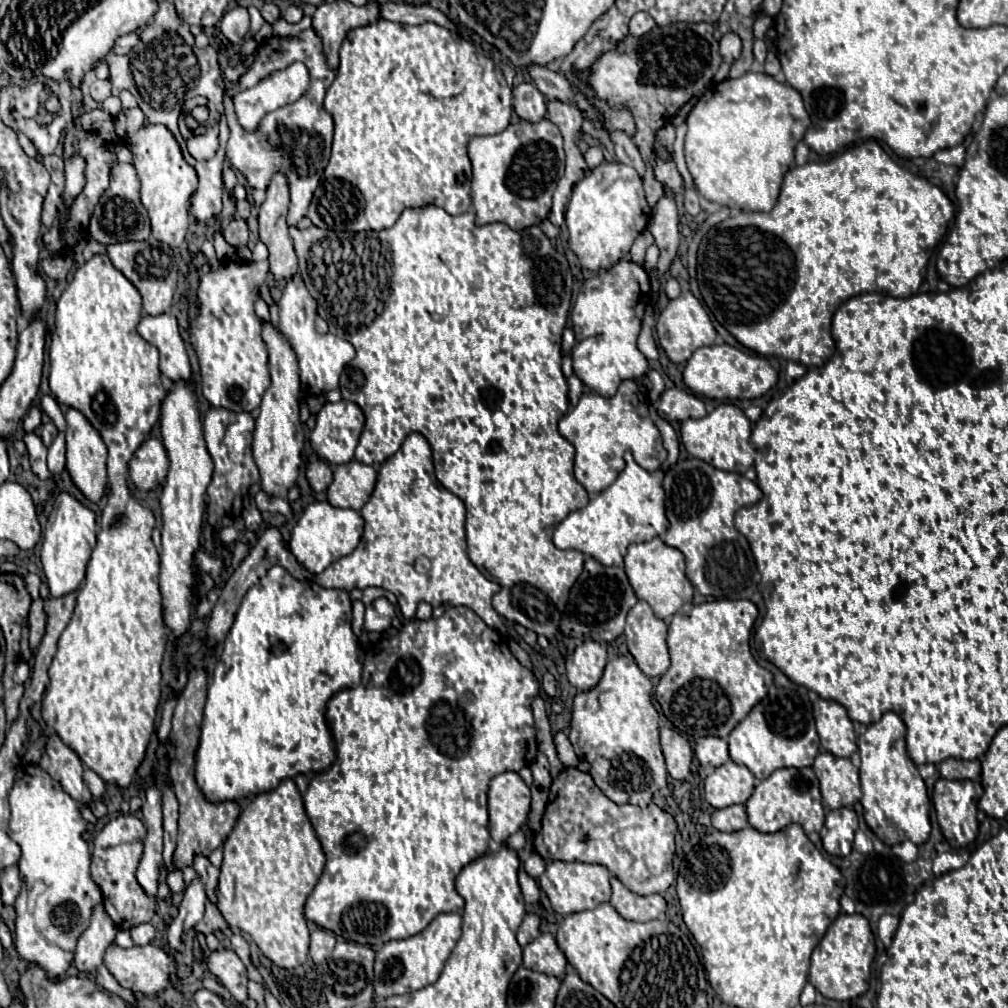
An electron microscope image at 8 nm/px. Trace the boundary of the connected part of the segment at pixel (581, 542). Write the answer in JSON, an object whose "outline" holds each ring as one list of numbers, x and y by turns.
{"outline":[[631,455,625,457,627,467,619,473,615,483,601,491,587,507,573,511,563,519,553,535,557,549,575,549,585,555,591,555,595,561,609,565,623,565,625,551,631,543,645,543,657,537,667,529,669,521,665,517,665,493,661,487,663,471,645,471,641,469]]}

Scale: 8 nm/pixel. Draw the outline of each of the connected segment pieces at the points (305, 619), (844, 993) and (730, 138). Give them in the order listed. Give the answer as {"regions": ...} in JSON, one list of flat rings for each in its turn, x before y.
{"regions":[[[271,567,243,597,207,691,195,773,205,797,211,801,239,801,247,795,271,791,283,779,299,773,319,773,331,767,335,743,327,727,325,707,333,693,361,683,361,657,364,652,351,629,349,593,325,589,313,581,297,581,283,567]],[[839,913,837,919,831,923,819,945,813,949,811,955,811,969,809,969,809,983,815,985,815,989,827,997,837,1001,847,1001,853,997,863,995,869,989,869,969,875,955,875,937,871,933,869,921,855,913]],[[745,73,739,79,725,79,713,85,693,107,686,119,684,156,697,191,723,207,739,207,743,211,771,211,779,197,783,175,793,165,795,145,809,127,809,115,801,95,785,83,777,83,767,73]]]}

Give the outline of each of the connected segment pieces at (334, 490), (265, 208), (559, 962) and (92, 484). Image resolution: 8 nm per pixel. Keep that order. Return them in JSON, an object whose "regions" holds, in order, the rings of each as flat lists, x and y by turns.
{"regions":[[[359,461,337,465,333,471,333,483,327,489,327,501,333,507,349,507,359,511,371,497,375,481,377,471,371,465]],[[275,175,267,189,267,199,259,209,259,239,269,249,269,271,275,277,275,281,289,281,297,273,297,255,293,251,293,241,289,237,287,231,289,227,285,223,287,207,289,207,289,185,283,175]],[[541,933,523,949,523,965,531,971,561,977,567,967,567,959,557,947,555,937,549,933]],[[69,409,65,413,65,421,67,421,67,471,73,483,83,491,83,495,95,503,101,499,107,487,107,447,99,431,91,427,91,423,81,411]]]}

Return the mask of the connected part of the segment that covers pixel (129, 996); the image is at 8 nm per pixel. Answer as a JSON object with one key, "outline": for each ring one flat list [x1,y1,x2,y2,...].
{"outline":[[99,967,99,969,97,969,97,981,99,981,99,985,101,985,103,989,107,989,109,993,115,993,115,995,123,997,123,999,129,1001,129,1003,135,1001,133,993,131,993,129,989,123,989,123,987,115,981,115,977,107,971,107,967]]}

